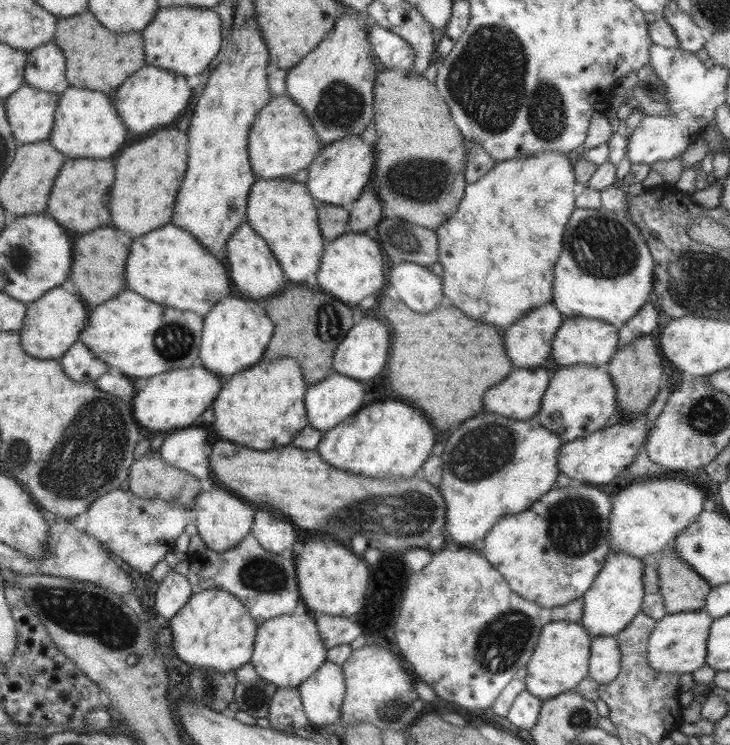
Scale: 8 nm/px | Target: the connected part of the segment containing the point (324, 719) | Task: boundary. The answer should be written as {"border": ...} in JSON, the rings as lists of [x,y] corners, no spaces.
{"border":[[[326,660],[316,673],[297,687],[312,728],[341,720],[341,708],[346,694],[342,666]]]}

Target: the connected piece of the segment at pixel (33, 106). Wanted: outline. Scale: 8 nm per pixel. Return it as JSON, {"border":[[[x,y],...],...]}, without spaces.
{"border":[[[22,85],[5,99],[6,118],[13,137],[21,144],[38,142],[48,138],[52,132],[55,110],[60,94],[38,90],[30,85]]]}

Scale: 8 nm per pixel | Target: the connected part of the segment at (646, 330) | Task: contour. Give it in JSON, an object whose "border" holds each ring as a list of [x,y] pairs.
{"border":[[[651,300],[647,301],[630,320],[624,323],[621,327],[622,332],[618,335],[618,347],[651,334],[652,330],[658,326],[660,316],[658,309],[652,303]]]}

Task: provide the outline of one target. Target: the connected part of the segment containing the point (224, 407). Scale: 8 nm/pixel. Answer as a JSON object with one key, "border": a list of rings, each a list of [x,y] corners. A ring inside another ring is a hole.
{"border":[[[280,358],[278,360],[260,360],[254,366],[242,370],[228,377],[222,385],[220,393],[216,396],[214,407],[214,423],[212,424],[217,436],[223,440],[231,441],[236,445],[248,449],[264,451],[291,445],[295,436],[306,426],[308,418],[306,413],[305,394],[306,381],[300,365],[295,358]]]}

